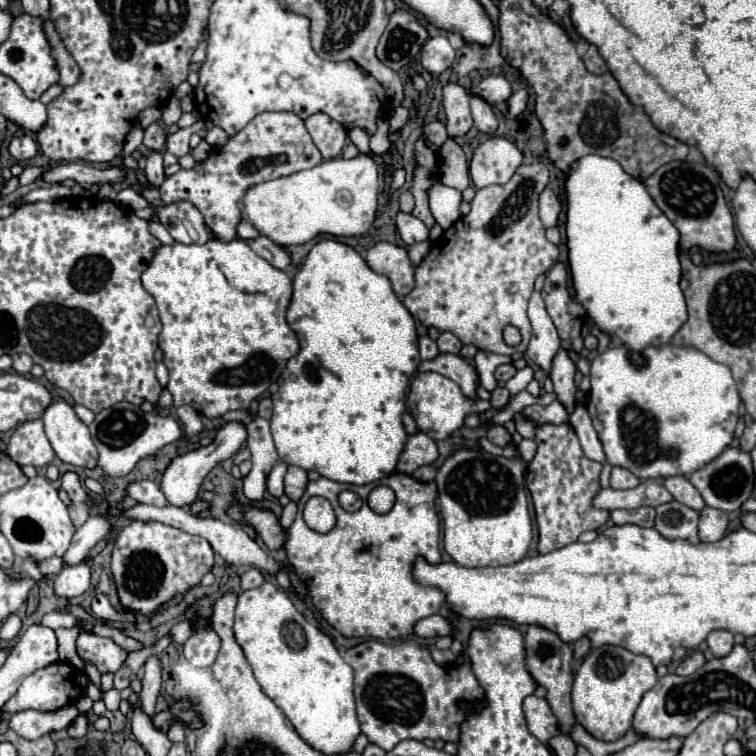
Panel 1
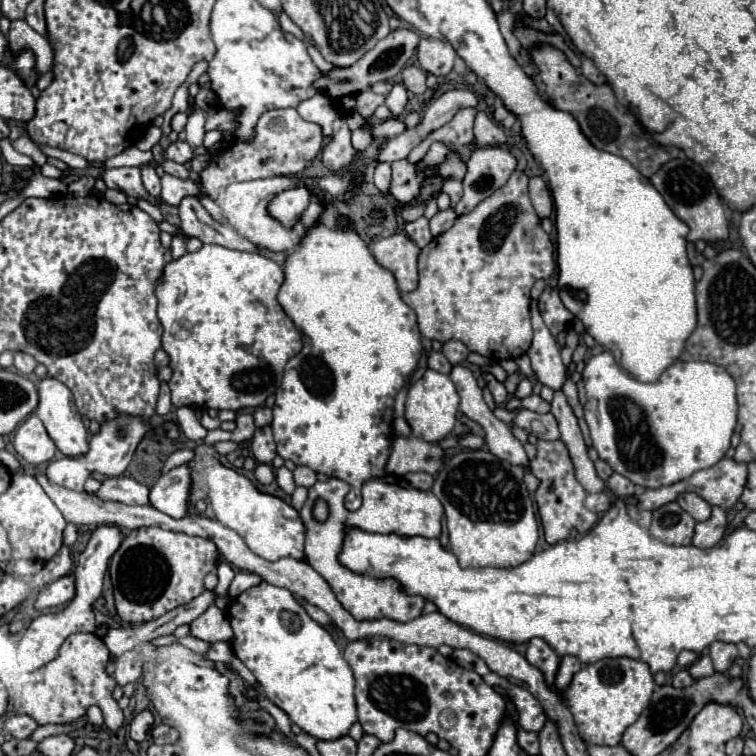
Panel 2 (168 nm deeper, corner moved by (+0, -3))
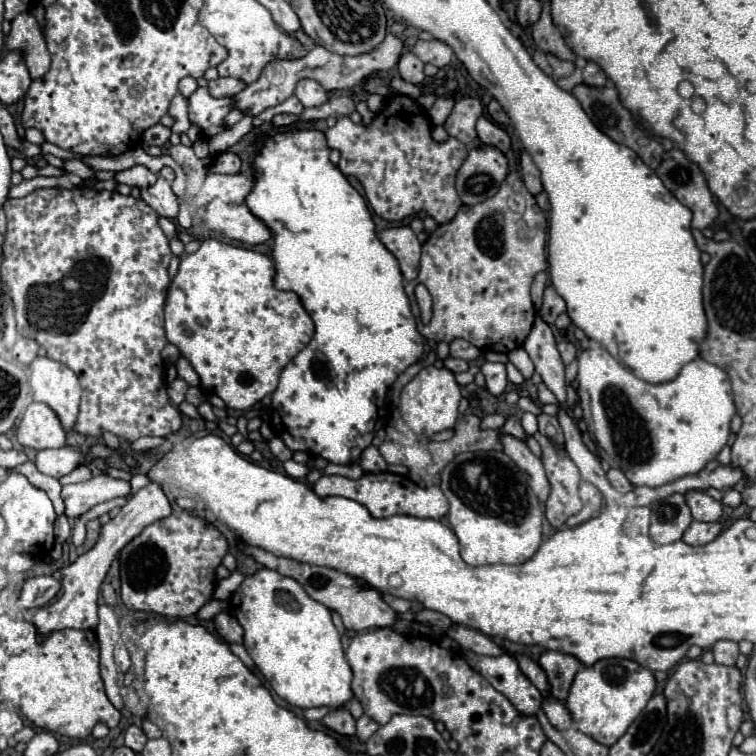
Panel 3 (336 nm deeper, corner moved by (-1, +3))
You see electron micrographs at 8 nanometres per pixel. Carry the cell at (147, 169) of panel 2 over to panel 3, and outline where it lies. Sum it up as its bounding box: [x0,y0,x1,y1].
[115,165,157,187]

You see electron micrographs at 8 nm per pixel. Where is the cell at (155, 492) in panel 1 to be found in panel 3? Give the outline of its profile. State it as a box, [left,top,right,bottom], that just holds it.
[61,475,131,519]

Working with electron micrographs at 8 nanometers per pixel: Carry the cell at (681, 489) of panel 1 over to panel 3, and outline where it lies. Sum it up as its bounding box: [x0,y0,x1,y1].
[685,491,721,521]

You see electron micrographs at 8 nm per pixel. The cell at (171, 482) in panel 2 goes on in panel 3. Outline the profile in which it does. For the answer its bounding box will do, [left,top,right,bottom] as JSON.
[31,483,171,643]

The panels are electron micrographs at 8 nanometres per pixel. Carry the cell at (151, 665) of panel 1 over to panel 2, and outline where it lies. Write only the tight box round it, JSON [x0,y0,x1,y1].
[130,709,152,743]

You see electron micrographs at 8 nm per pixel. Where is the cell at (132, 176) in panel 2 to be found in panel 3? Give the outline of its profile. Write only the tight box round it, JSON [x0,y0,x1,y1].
[141,175,177,217]

